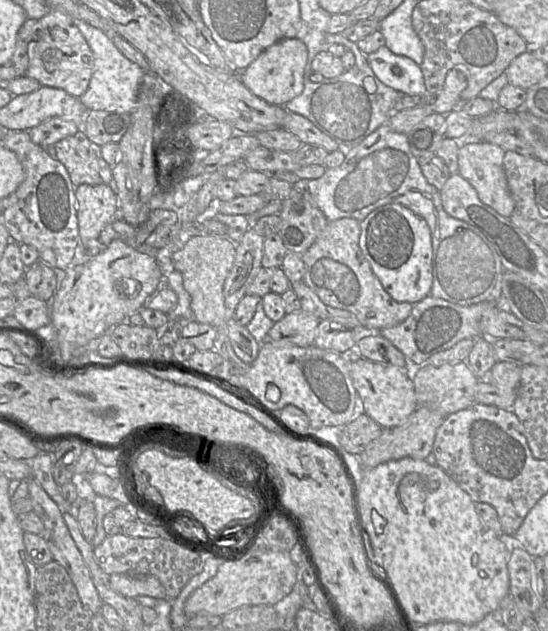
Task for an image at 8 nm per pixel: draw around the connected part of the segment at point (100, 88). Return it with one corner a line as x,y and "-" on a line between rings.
74,20
74,23
94,56
93,74
86,92
79,97
80,101
88,110
131,113
137,102
138,87
145,70
127,59
102,30
83,20

